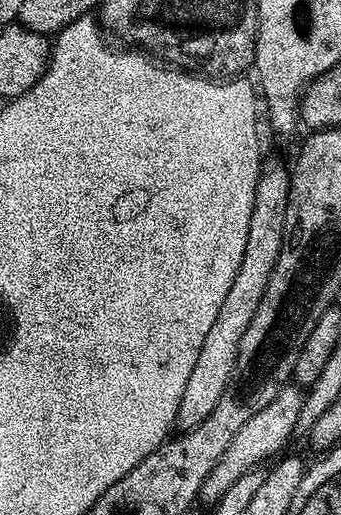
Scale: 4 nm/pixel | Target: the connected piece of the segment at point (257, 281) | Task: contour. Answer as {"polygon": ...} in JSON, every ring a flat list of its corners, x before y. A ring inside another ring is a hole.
{"polygon":[[267,161,256,184,256,200,252,208,252,220,248,224,248,244,244,244,244,260,240,260,240,272,236,272,236,280,232,280,228,297,224,299,224,304,220,304,220,313,217,314,204,345,200,347,196,368,192,368,192,373,188,376,188,388,184,388,184,396,178,409,176,426,179,431,185,432,204,424,204,420,212,416,212,408,216,408,220,396,224,396,224,388,230,382,230,373,234,371,236,356,240,352,240,340,244,332,248,332,248,324,252,324,252,316,256,316,256,308,260,308,260,300,264,300,268,280,272,280,276,260,280,260,289,199,290,170,287,163,285,166,282,162]]}

